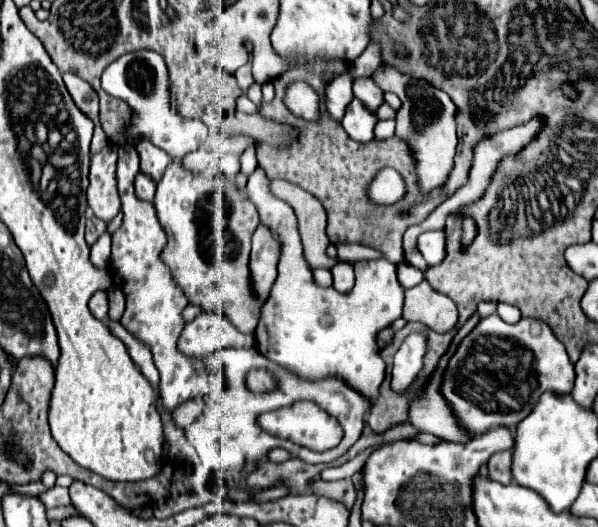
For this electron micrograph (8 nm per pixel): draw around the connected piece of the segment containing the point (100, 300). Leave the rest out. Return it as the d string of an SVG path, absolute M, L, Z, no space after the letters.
M103 290L95 292L89 300L89 310L97 320L105 320L107 318L107 294Z

